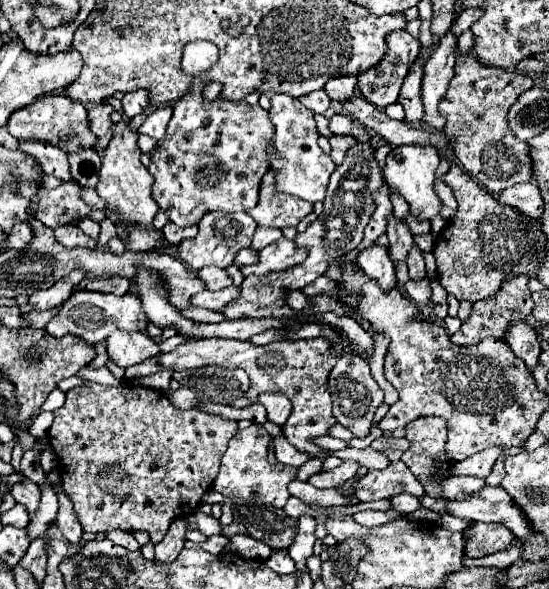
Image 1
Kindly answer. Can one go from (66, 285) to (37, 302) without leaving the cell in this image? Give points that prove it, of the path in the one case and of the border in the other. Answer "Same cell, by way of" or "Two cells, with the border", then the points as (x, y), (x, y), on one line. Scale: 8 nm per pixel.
Same cell, by way of (51, 295)

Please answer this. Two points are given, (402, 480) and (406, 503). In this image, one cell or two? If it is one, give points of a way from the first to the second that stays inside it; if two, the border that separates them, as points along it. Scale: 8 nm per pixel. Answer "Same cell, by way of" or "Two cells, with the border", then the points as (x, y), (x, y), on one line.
Two cells, with the border (389, 499), (392, 496), (401, 493), (411, 494), (412, 496), (415, 496), (419, 499)

